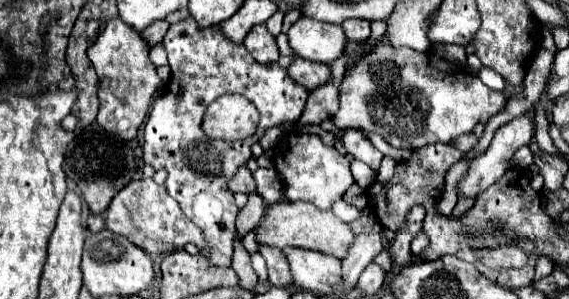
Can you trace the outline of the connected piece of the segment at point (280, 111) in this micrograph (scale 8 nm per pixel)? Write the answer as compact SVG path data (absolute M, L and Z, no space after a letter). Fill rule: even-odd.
M187 17L187 19L171 25L165 39L163 39L163 47L167 49L167 55L169 55L171 79L167 81L163 95L159 95L153 101L149 121L143 129L145 131L143 133L143 139L145 139L143 141L143 161L147 165L151 165L153 169L167 171L167 179L165 179L167 193L179 203L185 217L189 217L191 223L195 223L199 229L203 229L203 235L207 237L207 245L213 247L211 251L205 253L205 257L209 257L209 265L211 267L231 267L235 219L237 219L239 207L235 205L233 193L227 189L227 185L229 185L231 177L237 173L237 169L241 165L247 165L247 161L251 159L251 145L257 143L269 127L279 127L285 121L299 121L303 107L305 107L305 101L309 97L309 91L305 87L297 85L287 75L287 71L281 69L277 63L267 63L267 65L255 63L255 59L247 53L245 45L237 45L237 43L225 39L219 25L199 29L193 17ZM225 93L241 93L253 105L257 105L257 109L261 113L261 123L259 123L259 129L253 137L243 139L243 141L219 141L219 139L211 141L203 133L201 121L203 121L203 113L205 113L207 105Z

